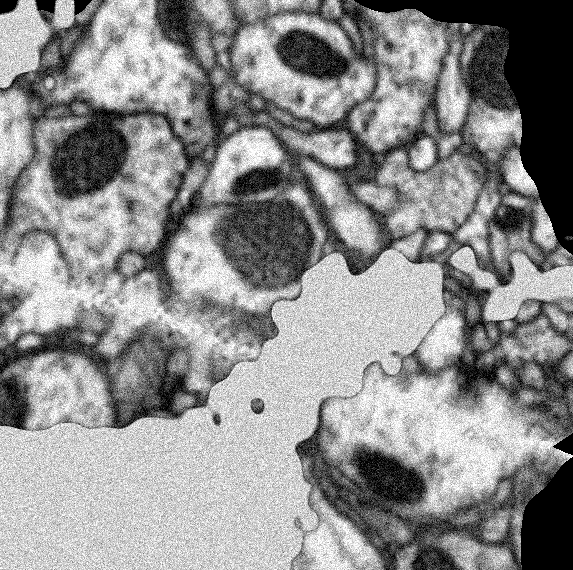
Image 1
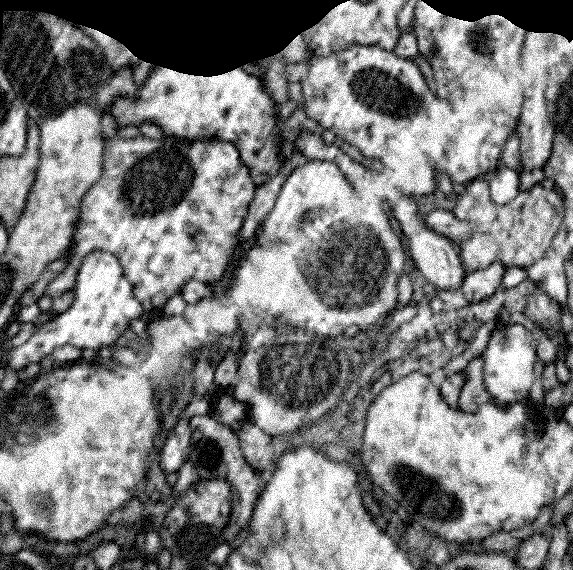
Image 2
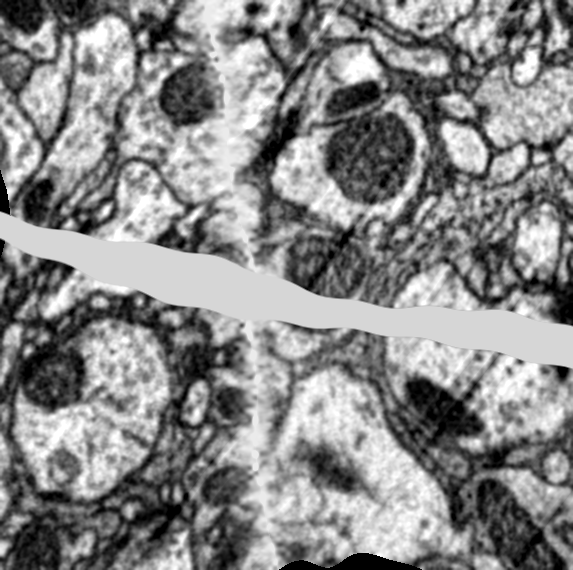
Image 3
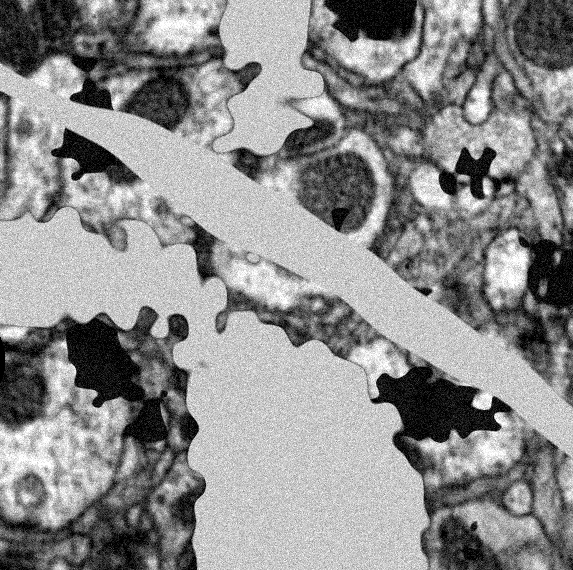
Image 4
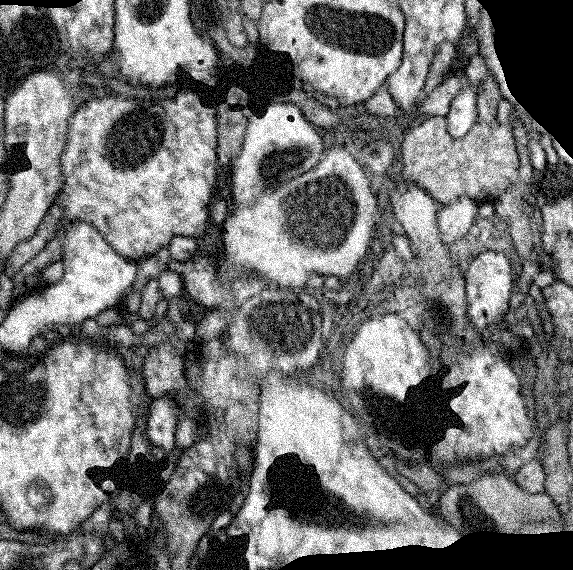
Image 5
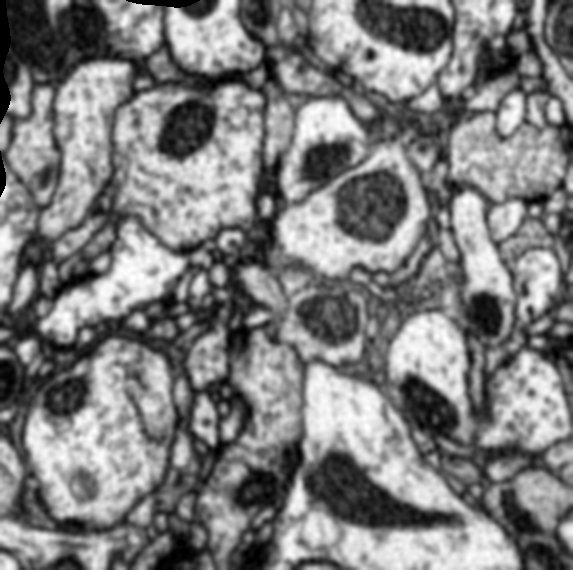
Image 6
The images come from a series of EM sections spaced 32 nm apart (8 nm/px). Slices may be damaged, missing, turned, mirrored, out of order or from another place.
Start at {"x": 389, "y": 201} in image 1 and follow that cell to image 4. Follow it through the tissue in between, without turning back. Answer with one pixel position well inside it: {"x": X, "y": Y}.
{"x": 406, "y": 143}

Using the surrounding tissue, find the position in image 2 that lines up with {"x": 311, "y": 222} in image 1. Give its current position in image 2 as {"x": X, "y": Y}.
{"x": 387, "y": 249}

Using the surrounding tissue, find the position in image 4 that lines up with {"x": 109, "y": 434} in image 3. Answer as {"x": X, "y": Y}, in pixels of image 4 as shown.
{"x": 74, "y": 454}

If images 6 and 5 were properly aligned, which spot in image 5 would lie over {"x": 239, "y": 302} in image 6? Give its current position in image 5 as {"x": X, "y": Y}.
{"x": 193, "y": 309}

